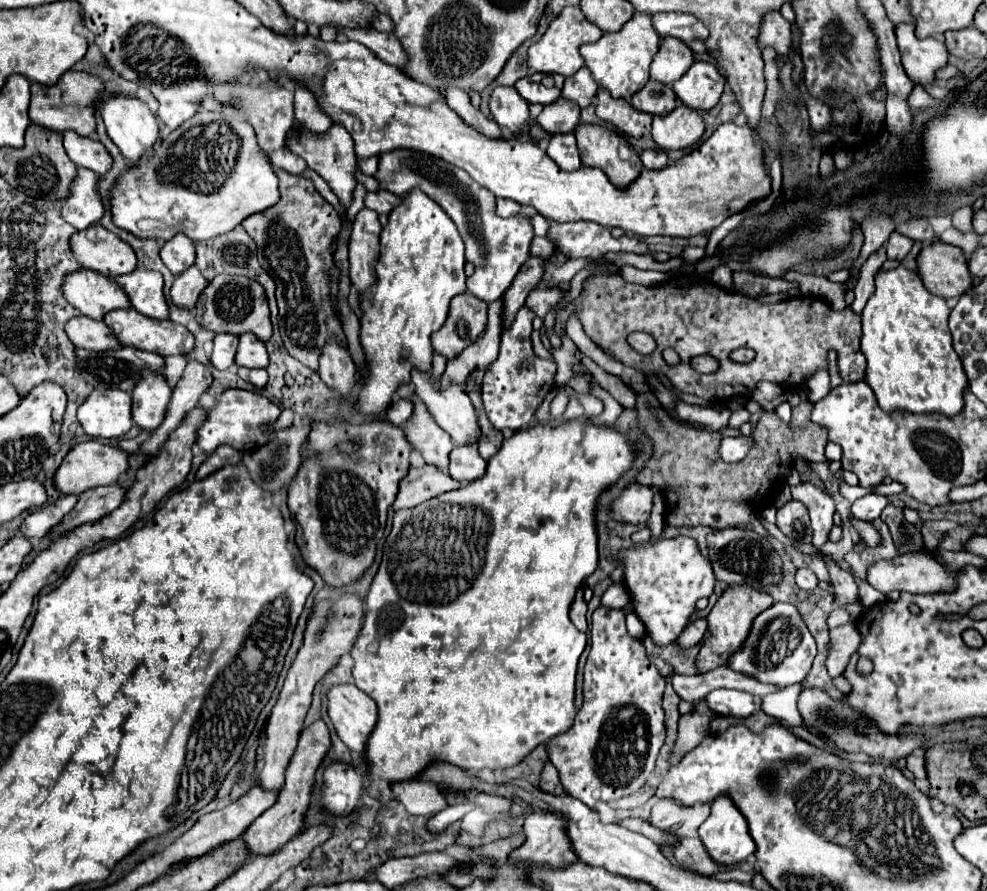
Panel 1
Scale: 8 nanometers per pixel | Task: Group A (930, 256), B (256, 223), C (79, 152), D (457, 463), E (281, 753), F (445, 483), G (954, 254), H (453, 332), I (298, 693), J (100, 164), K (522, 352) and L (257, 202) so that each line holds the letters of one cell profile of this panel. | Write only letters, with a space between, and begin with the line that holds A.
A G
B
C J
D
E I
F
H
K
L

